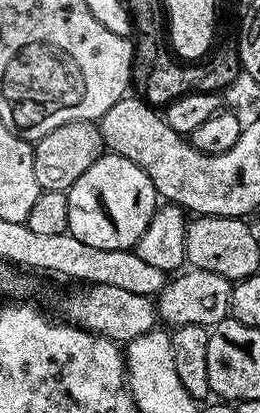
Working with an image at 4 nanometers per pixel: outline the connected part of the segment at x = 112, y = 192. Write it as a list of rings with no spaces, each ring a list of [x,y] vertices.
[[[111,154],[100,156],[67,193],[70,202],[68,232],[78,238],[78,242],[98,246],[98,250],[135,249],[158,207],[156,188],[144,171],[134,166],[130,158]]]

